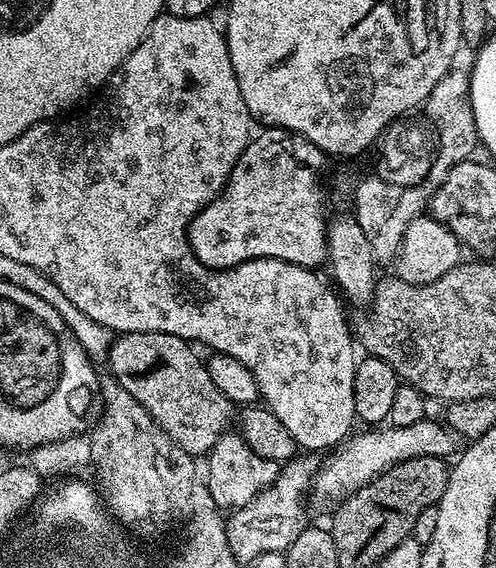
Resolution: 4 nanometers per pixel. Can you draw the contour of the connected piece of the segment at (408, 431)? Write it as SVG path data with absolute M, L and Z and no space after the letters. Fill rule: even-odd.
M425 417L401 428L388 425L383 429L364 429L361 435L349 438L321 471L319 468L315 472L310 488L311 502L313 499L316 503L339 505L355 491L366 486L371 479L377 479L386 469L414 457L444 459L448 455L455 456L456 446L461 446L461 443L460 435L456 431L451 431L443 422L435 423L432 417ZM384 429L385 431L380 431Z

